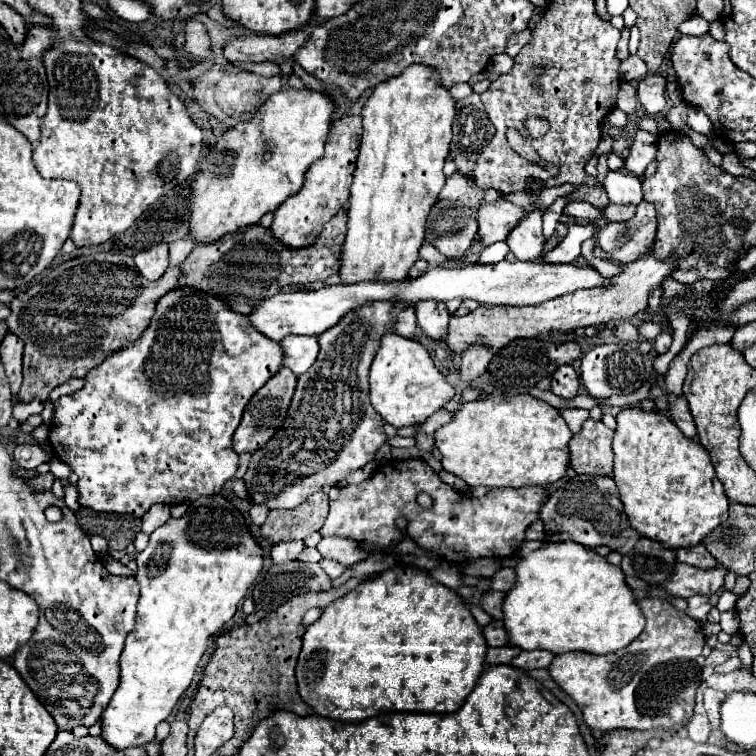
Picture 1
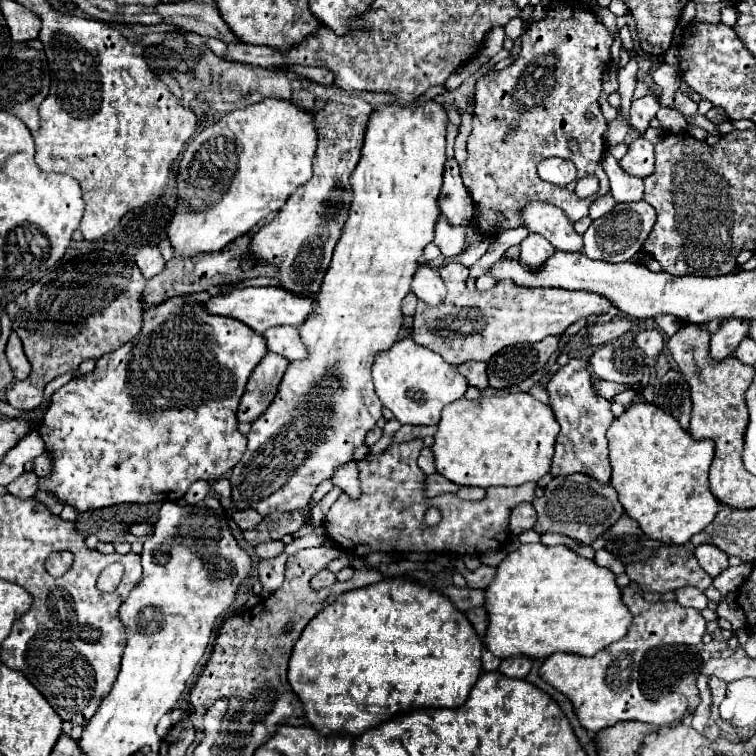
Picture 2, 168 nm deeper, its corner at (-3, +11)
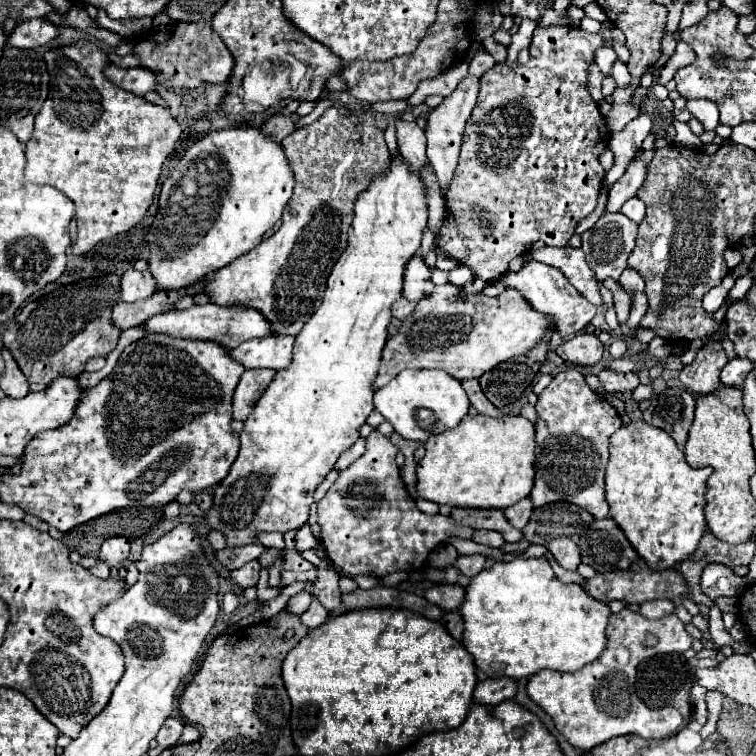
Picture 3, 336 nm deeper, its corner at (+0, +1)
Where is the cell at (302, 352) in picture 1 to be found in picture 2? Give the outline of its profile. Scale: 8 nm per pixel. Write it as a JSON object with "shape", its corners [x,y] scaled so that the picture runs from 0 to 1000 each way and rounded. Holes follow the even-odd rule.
{"shape":[[[384,430],[360,433],[354,435],[354,440],[349,440],[349,446],[352,446],[354,462],[368,470],[376,470],[381,478],[394,478],[407,472],[407,462],[392,433],[384,433]]]}

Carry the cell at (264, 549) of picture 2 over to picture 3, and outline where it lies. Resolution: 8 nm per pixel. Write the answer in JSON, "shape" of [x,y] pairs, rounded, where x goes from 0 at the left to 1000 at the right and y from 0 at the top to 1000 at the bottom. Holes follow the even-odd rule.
{"shape":[[[329,742],[327,747],[321,747],[319,753],[308,755],[303,761],[303,769],[319,779],[327,779],[327,776],[337,776],[340,769],[343,769],[343,755],[345,755],[345,747],[343,742]]]}

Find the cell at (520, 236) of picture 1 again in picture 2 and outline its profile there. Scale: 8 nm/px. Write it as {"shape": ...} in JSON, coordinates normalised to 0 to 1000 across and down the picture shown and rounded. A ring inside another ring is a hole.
{"shape":[[[701,308],[690,321],[688,321],[688,343],[696,351],[704,351],[704,356],[709,356],[709,351],[714,351],[714,345],[720,345],[720,340],[728,340],[735,329],[730,327],[730,321],[717,313],[714,308]]]}

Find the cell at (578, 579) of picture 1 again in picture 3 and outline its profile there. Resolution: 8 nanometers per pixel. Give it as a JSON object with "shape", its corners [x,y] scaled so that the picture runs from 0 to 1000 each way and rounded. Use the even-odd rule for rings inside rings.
{"shape":[[[721,737],[713,739],[679,739],[673,745],[652,745],[634,761],[623,763],[615,776],[615,792],[607,803],[612,819],[612,853],[626,866],[631,885],[647,898],[694,898],[716,885],[758,890],[771,880],[787,874],[800,858],[800,829],[808,813],[803,798],[779,792],[761,771],[742,771]]]}

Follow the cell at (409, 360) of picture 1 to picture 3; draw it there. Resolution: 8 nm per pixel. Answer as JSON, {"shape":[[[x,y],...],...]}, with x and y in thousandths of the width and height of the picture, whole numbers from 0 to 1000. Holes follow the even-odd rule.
{"shape":[[[541,488],[530,491],[509,512],[496,517],[496,541],[522,565],[536,581],[562,586],[570,575],[599,567],[620,544],[620,528],[610,504],[583,488]]]}

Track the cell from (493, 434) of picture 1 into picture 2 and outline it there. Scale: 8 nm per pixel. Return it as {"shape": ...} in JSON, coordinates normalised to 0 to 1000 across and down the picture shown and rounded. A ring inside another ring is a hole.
{"shape":[[[685,517],[675,522],[638,522],[632,530],[606,528],[593,536],[574,575],[577,623],[606,642],[656,644],[712,636],[730,618],[741,562],[728,536]]]}

